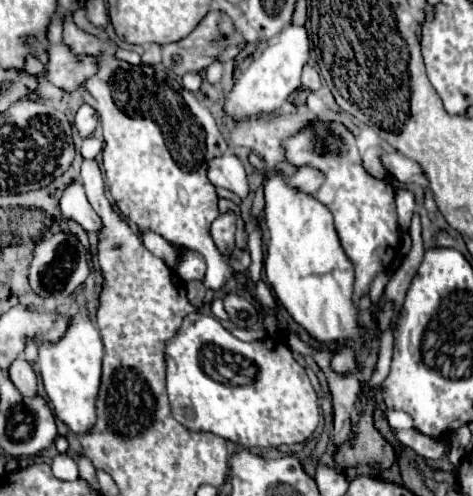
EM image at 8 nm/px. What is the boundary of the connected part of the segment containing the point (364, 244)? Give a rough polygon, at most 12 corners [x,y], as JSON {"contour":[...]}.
{"contour":[[312,126],[283,142],[325,172],[317,192],[355,266],[353,302],[399,255],[395,190],[355,138],[317,152]]}

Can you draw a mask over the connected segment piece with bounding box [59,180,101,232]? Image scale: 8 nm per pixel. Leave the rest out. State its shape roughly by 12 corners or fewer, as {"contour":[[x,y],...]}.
{"contour":[[83,184],[65,186],[61,212],[87,232],[99,232],[101,218],[89,204]]}

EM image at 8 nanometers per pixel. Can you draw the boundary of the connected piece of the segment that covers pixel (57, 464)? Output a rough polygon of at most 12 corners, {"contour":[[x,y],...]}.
{"contour":[[69,454],[53,458],[53,474],[75,480],[79,470]]}

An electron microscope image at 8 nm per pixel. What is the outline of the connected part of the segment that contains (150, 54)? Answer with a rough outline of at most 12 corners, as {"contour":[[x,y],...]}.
{"contour":[[151,46],[143,52],[141,62],[151,66],[161,62],[161,46]]}

